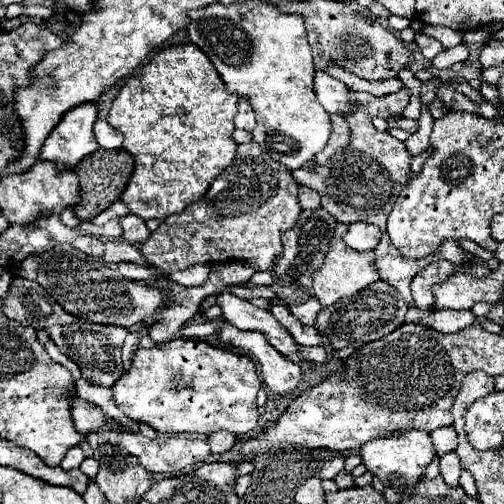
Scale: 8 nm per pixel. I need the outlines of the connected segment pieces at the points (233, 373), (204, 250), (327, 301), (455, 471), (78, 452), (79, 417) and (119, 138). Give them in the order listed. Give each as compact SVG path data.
M175 338L163 346L155 346L151 350L137 348L133 356L133 364L129 374L121 376L121 380L113 386L113 396L117 406L135 422L149 424L157 432L201 432L213 434L219 430L227 430L233 436L253 434L259 430L259 412L255 404L255 396L261 388L255 362L247 356L215 348L209 342L195 338Z
M239 144L237 156L229 168L223 172L207 190L203 200L187 206L181 214L169 216L161 222L161 226L151 232L151 236L141 246L141 254L145 260L159 268L159 270L185 270L195 264L223 264L223 262L241 262L251 260L253 266L259 270L271 270L271 264L281 254L281 234L289 230L301 212L301 206L297 204L297 188L299 184L293 180L289 170L283 164L277 164L267 152L255 144Z
M337 224L335 236L331 238L325 260L323 260L321 268L313 274L313 294L321 306L331 306L341 298L355 296L359 290L363 290L365 286L379 280L379 274L375 270L375 252L373 250L355 252L355 250L347 248L347 244L343 244L345 232L347 232L347 224Z
M449 452L439 458L439 474L449 486L459 486L459 476L461 476L461 464L459 456L455 452Z
M75 446L75 448L71 448L71 452L67 452L67 456L63 458L61 468L63 468L63 470L73 470L73 468L79 468L79 464L81 464L83 460L85 460L83 450L81 450L79 446Z
M77 398L71 402L71 414L73 414L73 422L77 426L77 430L87 436L91 434L93 430L99 430L103 428L103 412L99 406L93 406L91 402L83 400L83 398Z
M97 120L95 126L93 126L93 130L95 130L95 138L97 138L97 142L99 142L101 148L105 148L105 150L121 148L121 144L123 144L123 134L121 134L119 130L115 130L109 122Z

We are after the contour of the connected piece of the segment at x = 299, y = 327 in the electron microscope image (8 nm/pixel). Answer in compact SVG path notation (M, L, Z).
M275 304L271 314L289 330L289 334L295 338L297 344L301 346L321 346L321 336L319 332L313 328L313 326L305 326L301 324L291 312L287 306L281 306L281 304Z

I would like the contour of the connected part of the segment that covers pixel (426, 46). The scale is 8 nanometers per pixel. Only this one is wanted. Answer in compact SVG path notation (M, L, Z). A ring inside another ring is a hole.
M417 34L417 38L415 38L415 44L419 46L419 50L423 52L423 56L427 58L427 60L433 60L441 50L445 50L443 48L443 44L441 42L437 42L435 38L431 38L431 36L425 36L425 34Z

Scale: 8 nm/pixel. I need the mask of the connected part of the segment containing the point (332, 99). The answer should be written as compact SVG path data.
M315 72L315 94L329 114L343 114L351 108L349 88L327 72Z

